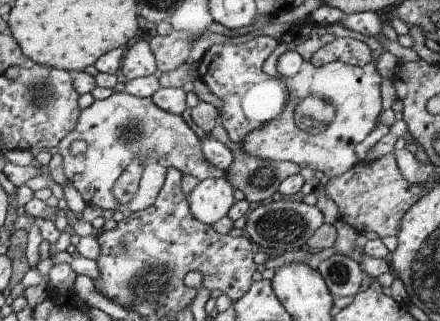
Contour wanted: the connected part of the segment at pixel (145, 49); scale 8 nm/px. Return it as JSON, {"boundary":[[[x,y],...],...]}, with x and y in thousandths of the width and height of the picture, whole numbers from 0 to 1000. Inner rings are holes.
{"boundary":[[[332,128],[302,137],[280,178],[280,202],[273,215],[291,243],[289,249],[348,234],[357,209],[341,137]]]}

